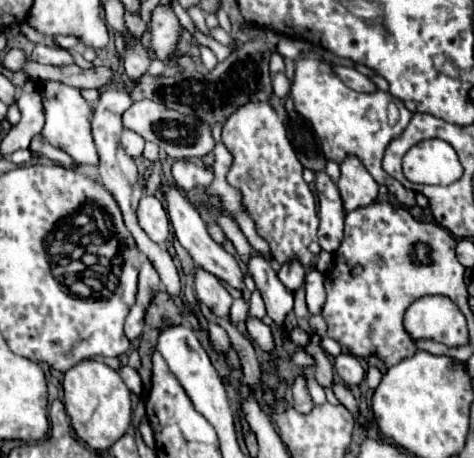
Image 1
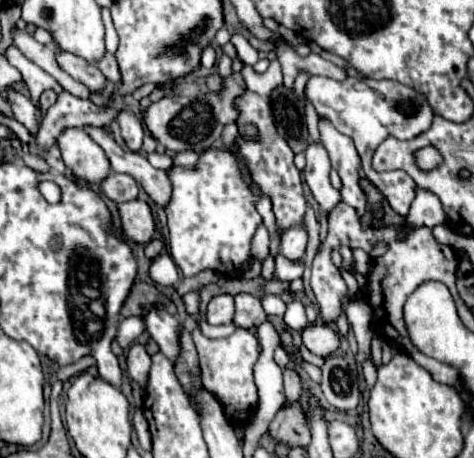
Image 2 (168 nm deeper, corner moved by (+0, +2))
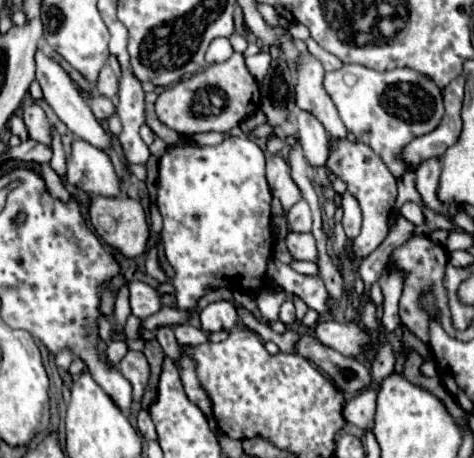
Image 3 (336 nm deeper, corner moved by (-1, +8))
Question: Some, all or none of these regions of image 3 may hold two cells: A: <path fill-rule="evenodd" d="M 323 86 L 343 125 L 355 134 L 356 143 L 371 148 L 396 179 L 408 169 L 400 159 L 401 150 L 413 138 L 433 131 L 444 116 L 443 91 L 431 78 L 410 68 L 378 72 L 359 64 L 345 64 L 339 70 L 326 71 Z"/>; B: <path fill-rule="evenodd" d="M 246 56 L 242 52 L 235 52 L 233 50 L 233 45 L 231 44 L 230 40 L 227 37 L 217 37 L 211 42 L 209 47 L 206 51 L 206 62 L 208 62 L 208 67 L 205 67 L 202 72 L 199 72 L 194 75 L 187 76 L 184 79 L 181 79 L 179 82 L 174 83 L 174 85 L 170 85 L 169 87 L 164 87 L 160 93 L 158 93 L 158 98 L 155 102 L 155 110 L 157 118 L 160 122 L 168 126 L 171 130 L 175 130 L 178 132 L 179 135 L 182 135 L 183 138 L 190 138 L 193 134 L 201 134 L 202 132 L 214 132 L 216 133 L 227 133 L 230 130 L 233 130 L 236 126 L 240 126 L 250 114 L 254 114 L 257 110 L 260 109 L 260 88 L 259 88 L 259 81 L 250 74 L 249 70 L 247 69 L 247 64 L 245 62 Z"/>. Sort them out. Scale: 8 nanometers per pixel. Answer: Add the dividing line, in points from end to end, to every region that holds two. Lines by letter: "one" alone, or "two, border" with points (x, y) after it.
A: one
B: two, border (234, 51), (227, 59), (208, 65)

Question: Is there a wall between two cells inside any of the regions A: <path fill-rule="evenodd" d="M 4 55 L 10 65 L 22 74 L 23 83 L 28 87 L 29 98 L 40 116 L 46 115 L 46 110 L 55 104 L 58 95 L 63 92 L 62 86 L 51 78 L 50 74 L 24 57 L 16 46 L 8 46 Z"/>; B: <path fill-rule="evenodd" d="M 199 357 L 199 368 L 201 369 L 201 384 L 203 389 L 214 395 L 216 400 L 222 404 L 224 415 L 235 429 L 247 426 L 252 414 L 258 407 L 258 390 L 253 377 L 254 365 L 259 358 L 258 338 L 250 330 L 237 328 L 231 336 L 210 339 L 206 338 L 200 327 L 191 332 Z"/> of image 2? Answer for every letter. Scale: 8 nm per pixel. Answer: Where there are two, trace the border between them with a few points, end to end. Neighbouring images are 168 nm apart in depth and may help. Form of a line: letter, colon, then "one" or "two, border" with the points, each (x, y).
A: two, border (58, 94), (52, 88), (46, 89), (38, 98), (38, 109)
B: one

